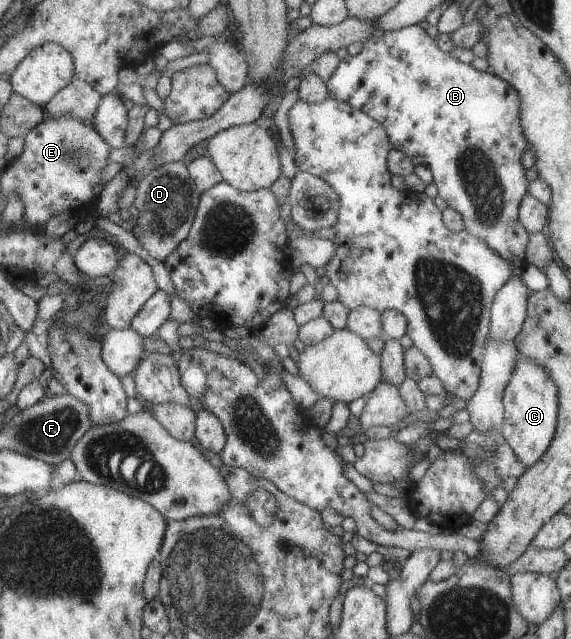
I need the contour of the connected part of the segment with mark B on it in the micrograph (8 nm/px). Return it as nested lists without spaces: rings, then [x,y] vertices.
[[[419,24],[404,27],[400,31],[375,33],[363,42],[363,49],[360,53],[355,56],[348,54],[345,59],[340,60],[336,71],[332,73],[332,77],[325,82],[328,87],[328,95],[331,98],[346,102],[373,117],[386,129],[390,143],[392,143],[394,148],[410,157],[414,165],[426,165],[430,167],[434,182],[437,183],[440,197],[462,216],[465,229],[468,230],[468,233],[472,233],[474,237],[478,237],[480,241],[484,241],[494,253],[498,253],[500,257],[504,257],[506,261],[510,261],[513,273],[521,277],[522,272],[527,266],[526,248],[528,247],[528,243],[530,243],[530,234],[519,220],[520,201],[522,201],[526,193],[529,193],[529,181],[525,177],[527,169],[522,166],[522,154],[524,153],[524,149],[528,148],[528,142],[524,137],[520,121],[520,97],[518,97],[518,93],[516,93],[512,85],[508,85],[506,81],[502,81],[498,75],[491,74],[489,71],[476,70],[471,64],[456,61],[452,55],[448,55],[448,52],[442,52],[438,48],[436,37],[430,37],[426,30]]]

